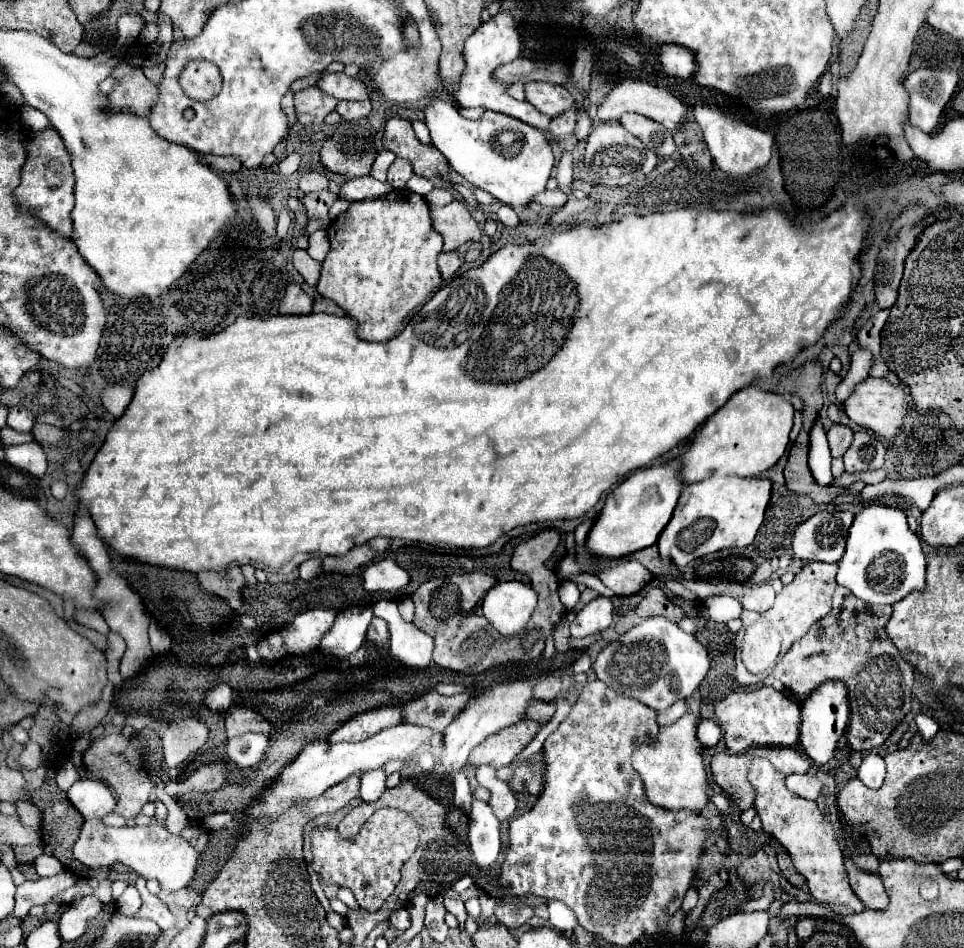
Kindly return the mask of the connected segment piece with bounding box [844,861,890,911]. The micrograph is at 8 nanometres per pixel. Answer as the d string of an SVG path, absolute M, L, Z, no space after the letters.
M844 861L848 875L850 875L850 887L858 895L858 899L868 907L868 909L886 909L890 899L884 891L880 875L872 875L866 871L860 871L852 861Z

